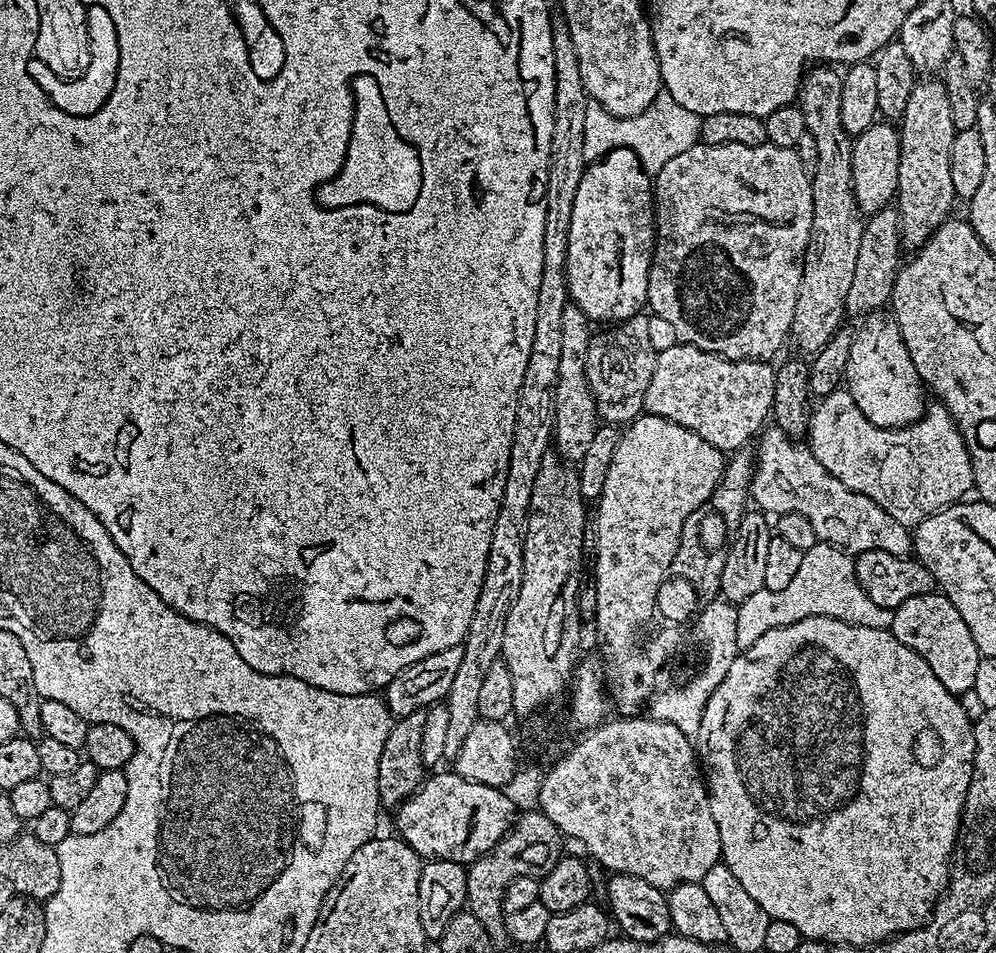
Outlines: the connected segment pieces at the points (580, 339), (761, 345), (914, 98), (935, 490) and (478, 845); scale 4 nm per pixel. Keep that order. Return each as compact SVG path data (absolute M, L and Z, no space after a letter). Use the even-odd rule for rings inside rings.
M569 303L562 310L562 351L558 358L558 382L554 390L554 452L569 465L579 465L598 427L596 399L586 378L586 354L594 335L588 316L577 304Z
M698 143L690 150L670 158L666 166L654 177L654 227L656 238L652 246L652 265L648 275L647 307L651 315L666 318L674 326L679 343L698 346L707 352L724 356L728 360L771 361L772 355L789 339L806 246L809 244L810 223L813 222L812 177L798 162L795 148L783 148L767 143L762 146L738 146L737 144Z
M917 79L914 90L910 90L904 117L898 122L898 131L901 160L894 207L900 215L900 243L905 249L915 250L953 215L952 203L958 200L954 182L950 182L950 146L954 146L957 131L954 118L950 118L950 98L946 98L943 79Z
M846 390L834 391L827 403L840 403L852 416L828 416L827 403L811 409L806 440L814 458L826 466L842 486L866 494L890 518L898 518L909 530L928 516L963 501L973 491L972 459L954 418L939 402L925 407L924 415L904 428L874 426L862 410L854 408L854 398Z
M455 770L440 772L437 776L429 775L417 788L414 795L403 800L395 809L396 828L399 839L406 841L425 861L449 860L462 865L469 865L473 860L483 858L492 850L517 819L516 804L508 797L507 791L462 778Z

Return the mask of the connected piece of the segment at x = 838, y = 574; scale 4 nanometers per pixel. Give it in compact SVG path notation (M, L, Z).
M818 542L810 550L804 552L801 564L798 565L798 571L794 578L782 590L770 590L764 587L758 590L758 594L750 594L738 605L738 646L741 650L754 646L766 630L778 630L782 626L790 626L794 622L802 622L811 616L825 616L841 620L854 626L870 626L871 628L891 629L894 622L894 611L890 608L878 606L878 602L873 602L870 594L862 590L862 586L856 577L856 561L844 549L836 547L835 544L825 544Z

